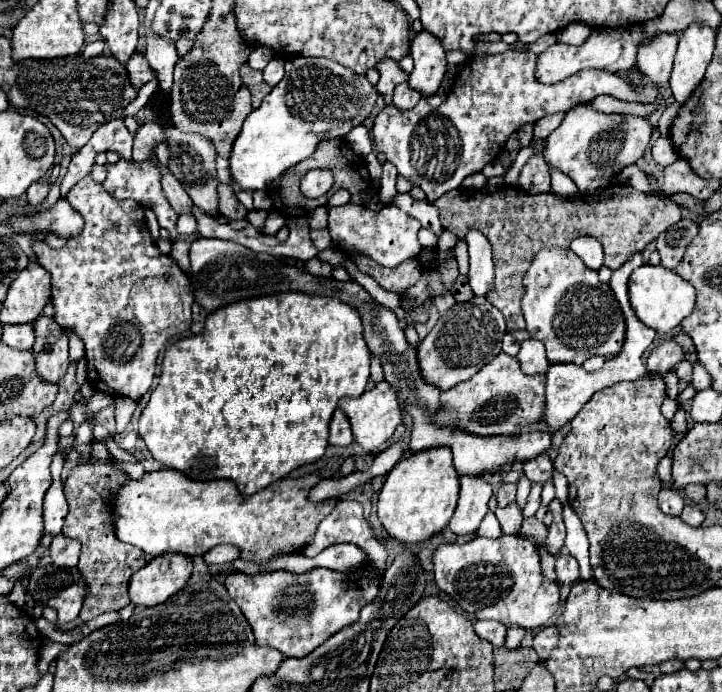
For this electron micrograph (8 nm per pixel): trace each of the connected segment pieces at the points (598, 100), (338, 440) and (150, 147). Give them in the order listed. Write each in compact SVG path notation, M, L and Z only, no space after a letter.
M600 95L589 101L594 108L605 113L634 114L636 116L647 116L659 109L659 104L641 104L635 102L620 101L609 95Z
M336 410L330 420L330 438L328 440L332 446L348 446L352 442L350 422L342 410Z
M148 122L138 128L138 134L134 138L134 160L144 162L154 152L154 142L164 140L164 128L156 122Z

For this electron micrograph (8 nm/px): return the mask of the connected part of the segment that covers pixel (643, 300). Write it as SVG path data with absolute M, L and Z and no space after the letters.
M644 264L634 270L628 280L628 294L630 306L636 312L638 320L642 320L642 324L648 324L648 328L654 328L660 334L672 332L676 326L680 326L680 320L684 320L694 310L692 284L680 278L674 270L666 270L664 266Z

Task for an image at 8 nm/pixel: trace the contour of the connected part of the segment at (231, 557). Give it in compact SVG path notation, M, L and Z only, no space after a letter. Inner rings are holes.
M224 544L224 546L216 546L210 552L204 554L204 562L206 564L230 564L238 558L240 550L232 548L232 544Z

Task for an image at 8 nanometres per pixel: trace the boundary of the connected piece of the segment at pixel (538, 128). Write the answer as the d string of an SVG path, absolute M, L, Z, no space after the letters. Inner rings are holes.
M560 112L544 116L542 120L538 120L538 122L534 124L534 136L548 136L548 134L552 134L552 131L561 124L565 114L566 113Z

